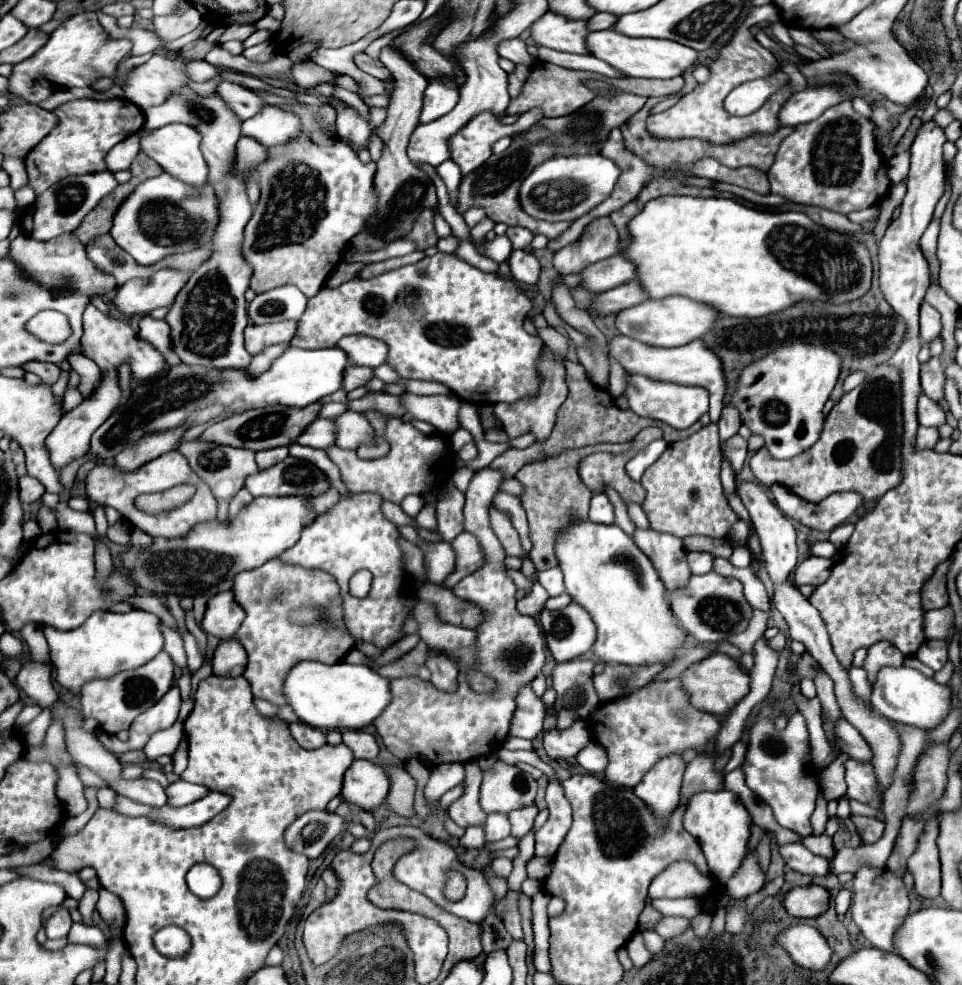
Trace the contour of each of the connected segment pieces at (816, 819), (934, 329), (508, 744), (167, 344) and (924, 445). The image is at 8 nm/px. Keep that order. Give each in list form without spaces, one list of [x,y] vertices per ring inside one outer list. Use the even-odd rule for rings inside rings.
[[[819,793],[819,799],[817,799],[817,809],[815,813],[811,815],[811,827],[813,827],[813,835],[821,835],[825,831],[825,825],[827,825],[827,801],[823,797],[823,793]]]
[[[929,303],[921,305],[921,331],[919,337],[925,345],[929,345],[941,333],[941,315]]]
[[[508,736],[503,744],[505,749],[515,750],[533,750],[533,745],[530,740]]]
[[[149,315],[141,317],[139,321],[139,335],[143,339],[155,339],[153,345],[167,357],[167,363],[170,366],[178,365],[180,360],[175,357],[175,353],[171,353],[171,339],[169,339],[169,325],[165,321],[157,321],[151,319]]]
[[[919,427],[917,435],[915,435],[915,449],[919,449],[919,451],[933,449],[937,439],[939,439],[939,433],[935,427]]]

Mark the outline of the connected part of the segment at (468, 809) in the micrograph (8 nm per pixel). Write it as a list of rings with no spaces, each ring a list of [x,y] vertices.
[[[477,761],[463,763],[465,767],[465,781],[463,781],[463,795],[451,803],[449,817],[463,829],[471,825],[485,825],[485,813],[479,807],[479,781],[481,781],[481,769]]]

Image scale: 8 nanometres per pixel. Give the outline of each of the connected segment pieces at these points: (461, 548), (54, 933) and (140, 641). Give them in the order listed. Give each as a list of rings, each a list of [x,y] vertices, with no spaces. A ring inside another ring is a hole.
[[[461,533],[459,537],[455,537],[455,541],[451,541],[451,547],[455,551],[455,571],[443,581],[443,587],[447,587],[447,589],[453,589],[453,585],[457,581],[461,581],[465,575],[473,573],[477,569],[477,565],[483,563],[483,551],[473,535]]]
[[[61,909],[59,913],[55,913],[51,919],[49,919],[49,923],[47,923],[47,927],[45,927],[45,931],[47,931],[47,939],[63,939],[63,937],[67,937],[67,933],[69,933],[69,929],[71,929],[71,915],[69,915],[69,911],[67,909]]]
[[[133,609],[129,613],[97,611],[83,623],[81,629],[75,631],[57,631],[45,625],[43,633],[51,649],[51,663],[57,671],[57,681],[73,695],[81,695],[83,685],[91,679],[109,679],[121,671],[145,665],[163,649],[159,623],[161,619],[153,613]]]

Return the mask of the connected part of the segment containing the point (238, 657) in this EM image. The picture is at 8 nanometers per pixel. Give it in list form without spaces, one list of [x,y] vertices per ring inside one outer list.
[[[221,641],[213,655],[213,675],[219,677],[239,677],[247,667],[247,653],[239,641]]]

